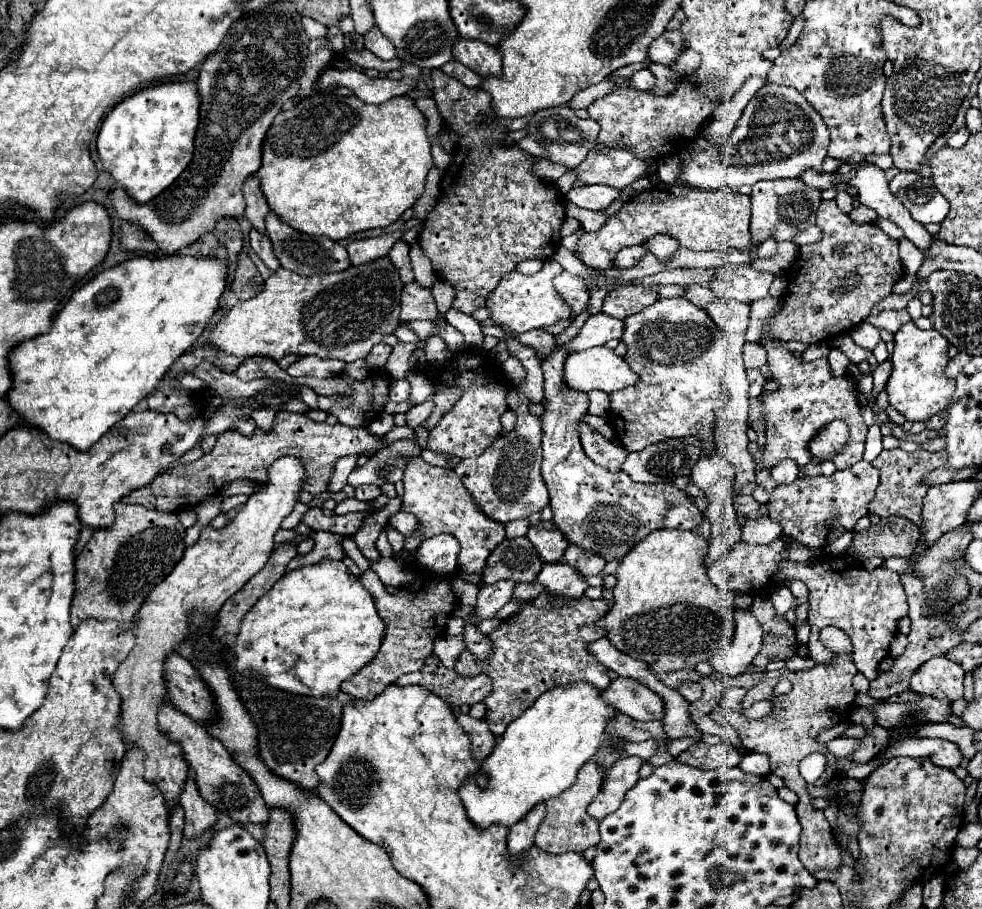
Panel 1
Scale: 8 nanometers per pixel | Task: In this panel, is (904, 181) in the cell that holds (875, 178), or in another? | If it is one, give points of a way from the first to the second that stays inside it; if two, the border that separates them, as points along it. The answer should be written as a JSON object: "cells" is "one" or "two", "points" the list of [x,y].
{"cells":"two","points":[[890,182],[889,188],[891,192],[901,200],[903,206],[911,213],[913,220],[925,226]]}

